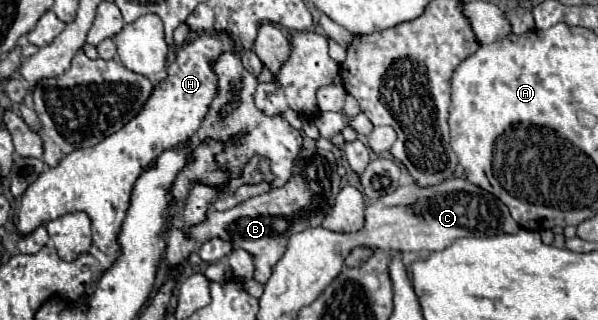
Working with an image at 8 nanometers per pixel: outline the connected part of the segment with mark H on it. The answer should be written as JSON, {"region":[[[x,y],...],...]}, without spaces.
{"region":[[[204,32],[192,42],[186,42],[176,52],[176,60],[166,66],[166,78],[154,86],[142,110],[126,126],[106,136],[96,146],[66,154],[56,168],[48,168],[34,184],[28,186],[20,202],[20,216],[16,224],[18,234],[30,234],[44,220],[84,210],[92,220],[92,244],[108,256],[118,254],[118,234],[130,206],[134,182],[162,152],[192,140],[210,108],[210,102],[216,98],[218,76],[212,70],[212,62],[216,62],[222,52],[234,50],[236,48],[228,32]]]}

